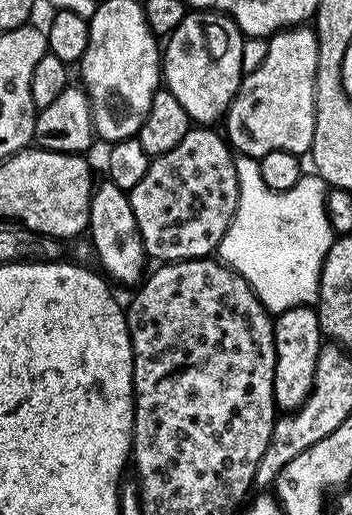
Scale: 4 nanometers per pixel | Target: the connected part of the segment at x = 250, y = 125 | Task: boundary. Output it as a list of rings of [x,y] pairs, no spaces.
[[[301,24],[267,39],[268,51],[256,67],[241,77],[240,87],[228,106],[222,126],[228,129],[227,141],[237,155],[253,160],[266,156],[266,152],[290,152],[304,156],[311,151],[314,140],[314,76],[318,68],[318,40],[311,25]]]

